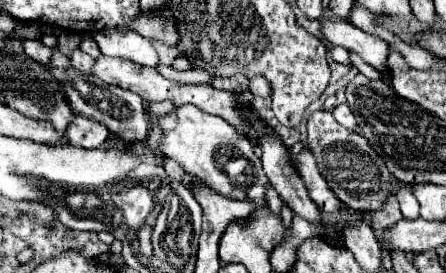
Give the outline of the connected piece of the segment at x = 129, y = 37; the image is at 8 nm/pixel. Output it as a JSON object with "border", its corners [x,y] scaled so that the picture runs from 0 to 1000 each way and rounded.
{"border":[[[217,117],[209,139],[235,205],[294,220],[316,242],[352,242],[357,227],[339,154],[307,117],[280,117],[280,132],[262,132],[262,117]]]}

